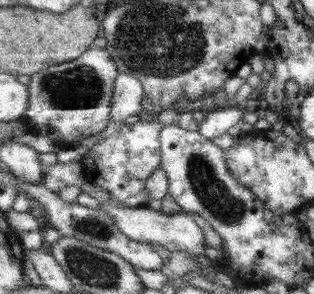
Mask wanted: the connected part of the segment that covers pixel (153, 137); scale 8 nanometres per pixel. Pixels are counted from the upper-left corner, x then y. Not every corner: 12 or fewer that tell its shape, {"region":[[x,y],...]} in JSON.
{"region":[[157,117],[134,119],[79,160],[88,183],[147,207],[162,165]]}

